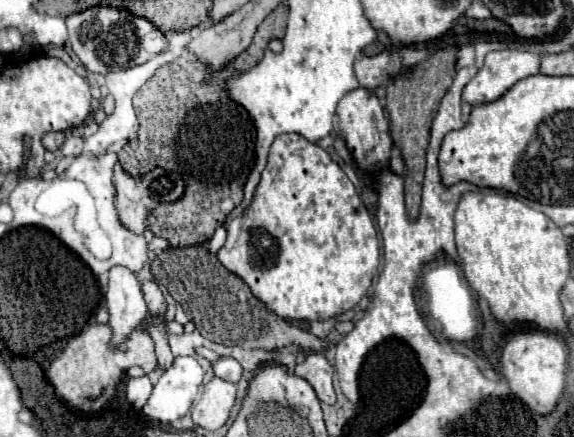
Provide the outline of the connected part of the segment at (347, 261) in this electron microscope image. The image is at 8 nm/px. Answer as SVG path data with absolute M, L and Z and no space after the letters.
M281 134L271 146L269 162L251 206L243 216L227 224L227 240L217 258L277 316L289 320L329 320L351 310L369 290L379 268L379 240L359 192L341 166L323 148L307 142L303 136Z

